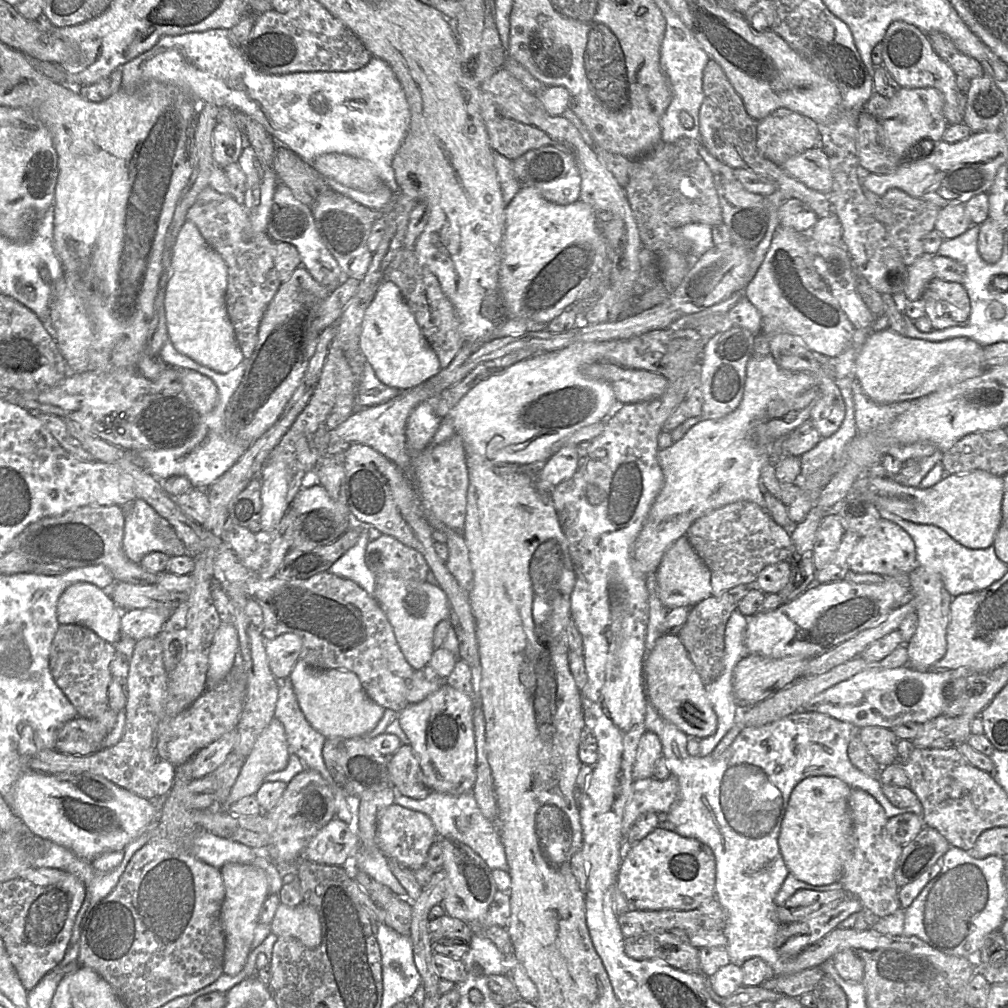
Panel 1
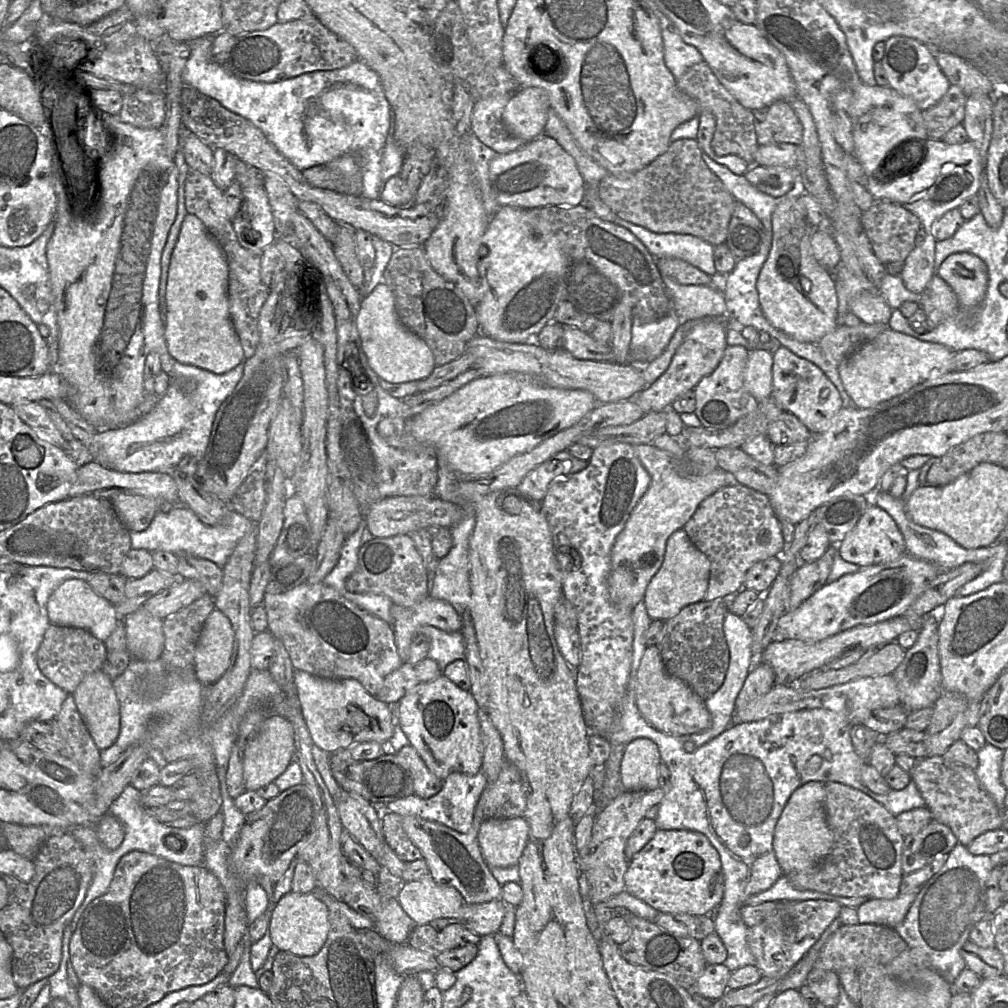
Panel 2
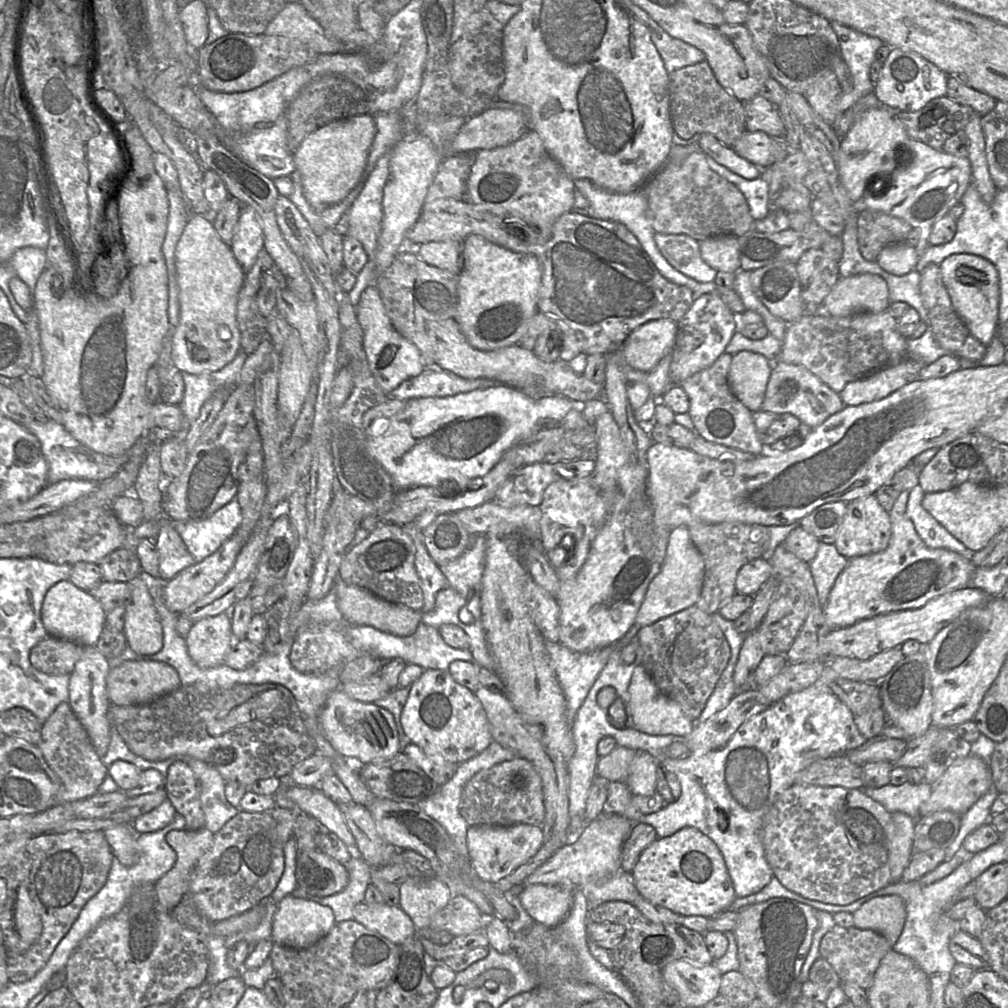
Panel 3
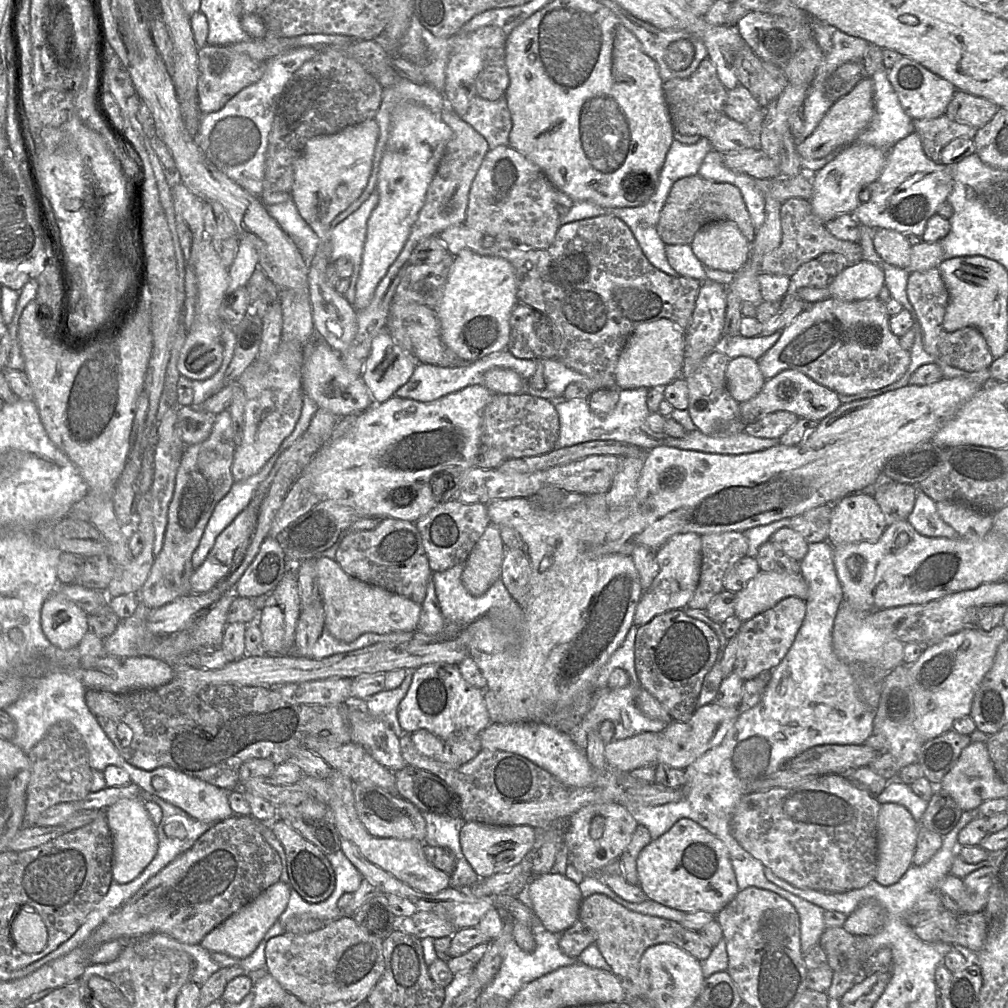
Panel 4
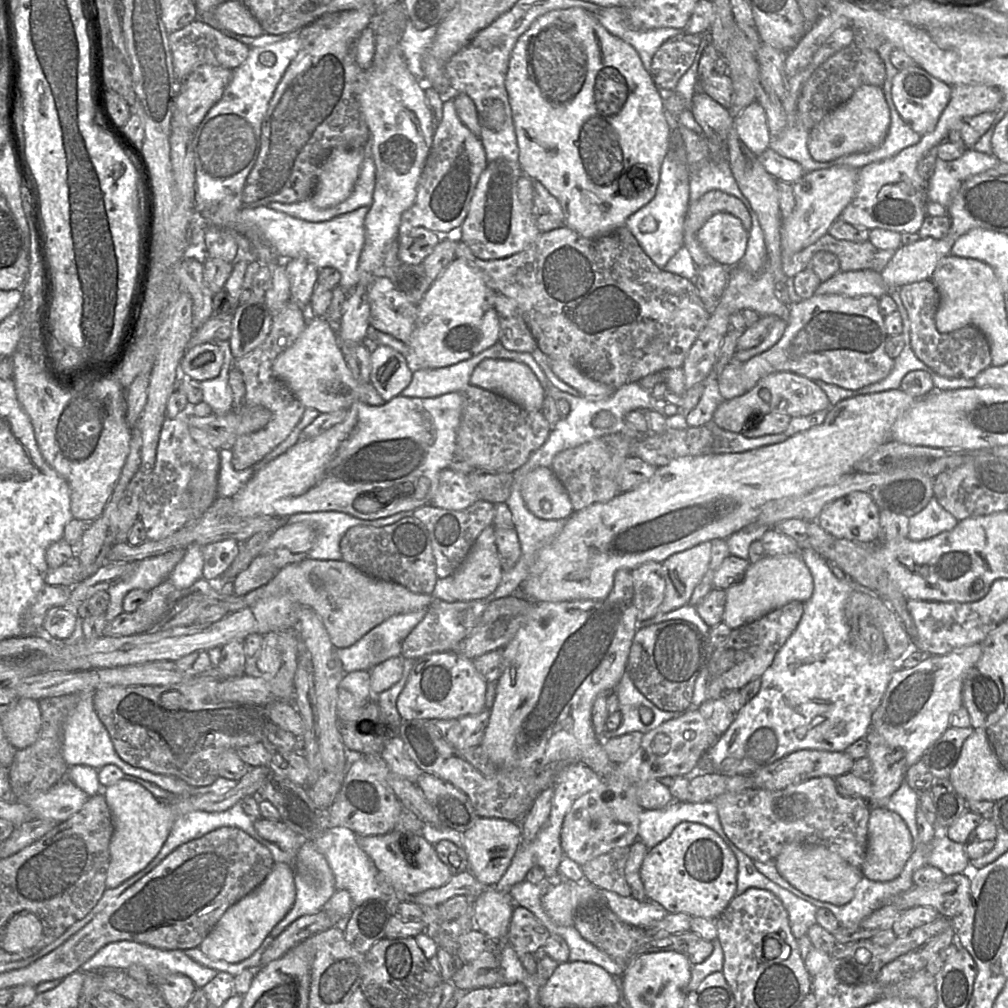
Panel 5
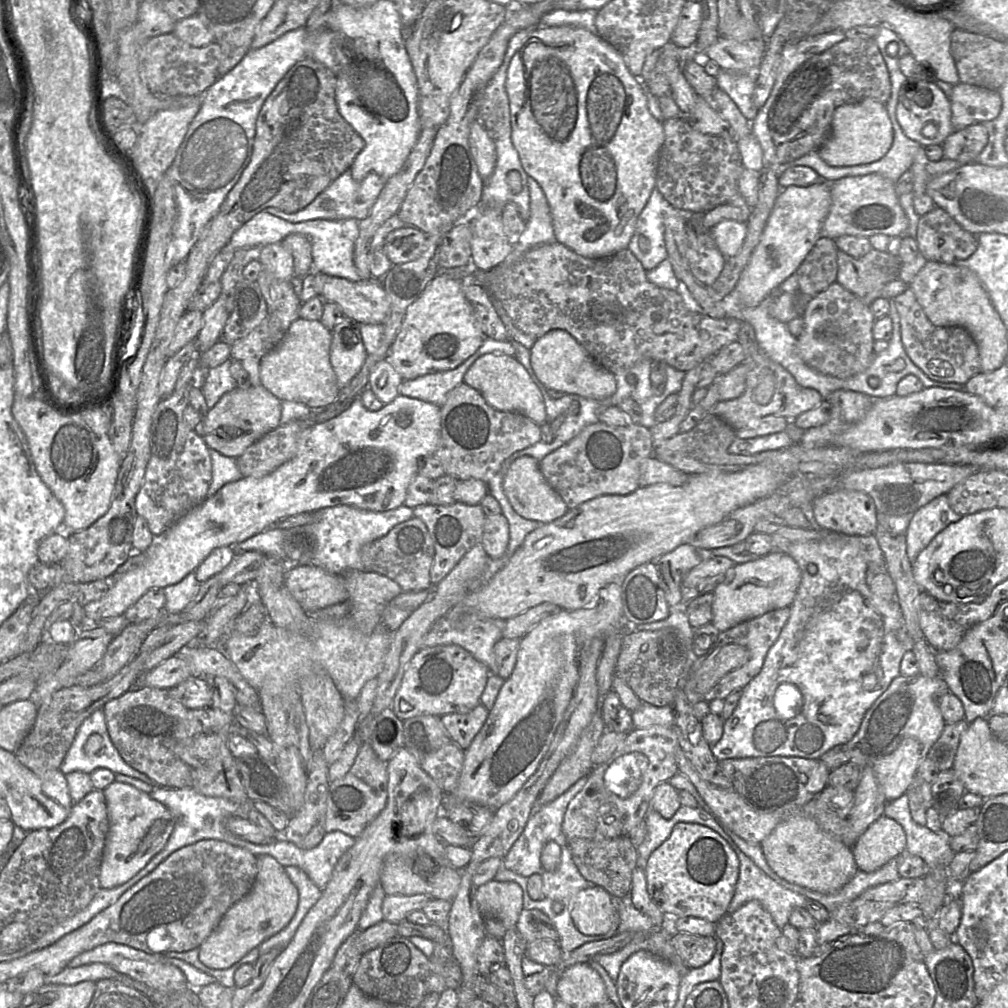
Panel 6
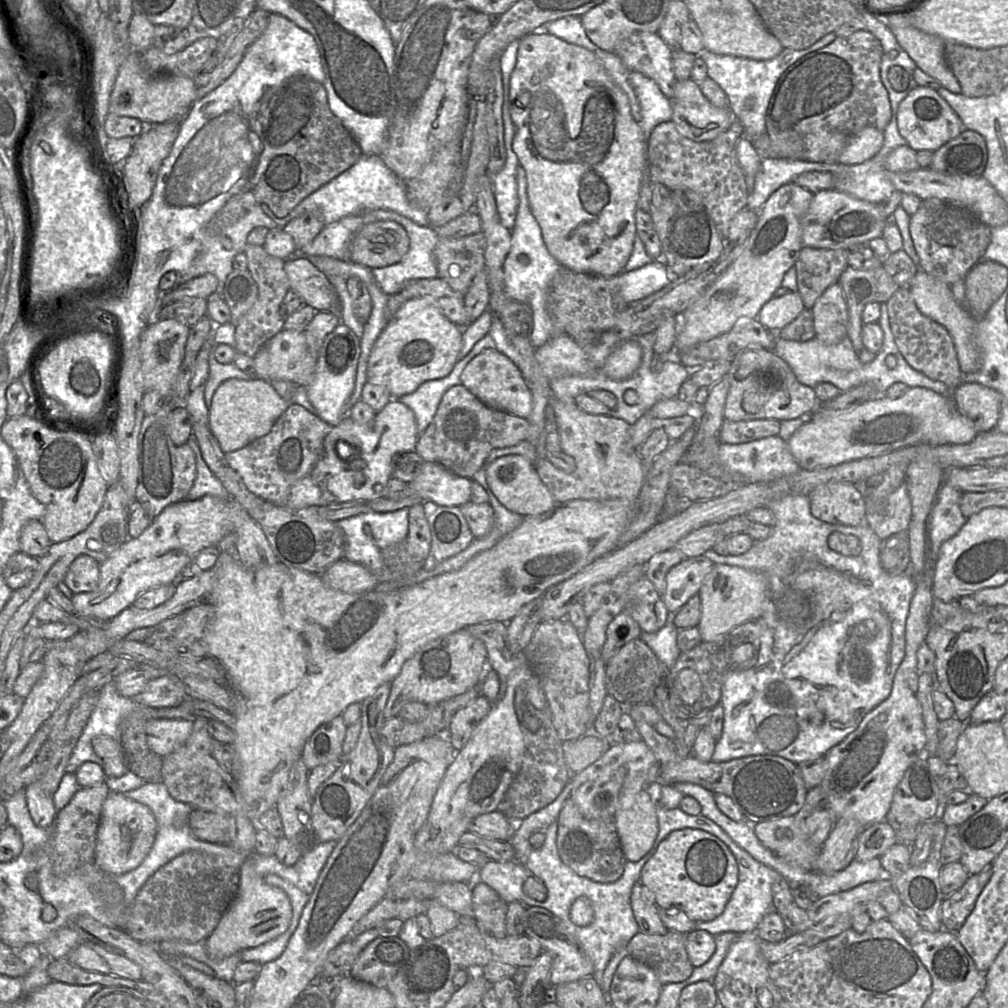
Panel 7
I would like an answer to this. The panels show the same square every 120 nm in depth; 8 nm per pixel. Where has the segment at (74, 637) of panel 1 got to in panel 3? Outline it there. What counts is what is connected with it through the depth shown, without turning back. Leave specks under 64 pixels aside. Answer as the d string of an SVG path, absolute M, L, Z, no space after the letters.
M48 635L31 649L32 666L47 675L71 675L86 646Z

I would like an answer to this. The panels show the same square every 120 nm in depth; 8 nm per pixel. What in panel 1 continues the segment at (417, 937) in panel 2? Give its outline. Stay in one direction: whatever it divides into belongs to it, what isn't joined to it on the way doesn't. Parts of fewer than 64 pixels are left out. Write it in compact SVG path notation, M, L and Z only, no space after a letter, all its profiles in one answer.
M445 914L428 922L429 936L433 944L468 944L474 930L459 920Z

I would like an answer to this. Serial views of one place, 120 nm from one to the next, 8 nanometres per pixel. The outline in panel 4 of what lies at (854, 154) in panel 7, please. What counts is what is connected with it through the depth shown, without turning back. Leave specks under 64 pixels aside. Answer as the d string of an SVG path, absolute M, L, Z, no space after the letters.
M861 80L846 96L834 102L816 129L796 145L796 151L803 159L821 159L854 143L869 126L874 114L873 80Z

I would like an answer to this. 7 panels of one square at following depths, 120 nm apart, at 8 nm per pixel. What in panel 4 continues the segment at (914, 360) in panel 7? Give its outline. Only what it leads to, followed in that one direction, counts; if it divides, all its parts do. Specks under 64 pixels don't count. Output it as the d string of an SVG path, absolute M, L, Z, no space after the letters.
M939 268L915 271L907 282L907 297L913 306L916 323L920 326L924 350L946 363L967 372L975 372L990 367L994 358L987 342L975 327L966 327L955 332L943 328L943 319L950 301L949 291L941 277Z

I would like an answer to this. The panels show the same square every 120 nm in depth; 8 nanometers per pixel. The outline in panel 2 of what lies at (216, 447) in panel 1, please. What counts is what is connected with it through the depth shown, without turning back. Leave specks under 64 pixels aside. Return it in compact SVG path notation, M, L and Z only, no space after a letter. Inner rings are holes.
M173 360L171 373L168 373L171 376L170 386L152 412L128 426L98 430L94 434L93 444L89 448L85 448L78 441L69 441L70 447L65 451L70 457L77 461L79 465L95 461L114 471L130 473L171 472L184 456L192 456L198 463L206 452L213 421L219 407L231 394L243 375L244 362L224 374L215 374L208 370ZM183 376L191 377L197 382L195 391L189 395L183 394L177 386L176 379Z

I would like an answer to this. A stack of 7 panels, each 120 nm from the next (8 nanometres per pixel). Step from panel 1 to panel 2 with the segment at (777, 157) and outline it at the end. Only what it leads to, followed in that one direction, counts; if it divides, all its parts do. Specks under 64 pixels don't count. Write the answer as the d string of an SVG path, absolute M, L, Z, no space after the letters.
M776 101L751 111L759 146L774 143L801 145L802 125L787 101Z

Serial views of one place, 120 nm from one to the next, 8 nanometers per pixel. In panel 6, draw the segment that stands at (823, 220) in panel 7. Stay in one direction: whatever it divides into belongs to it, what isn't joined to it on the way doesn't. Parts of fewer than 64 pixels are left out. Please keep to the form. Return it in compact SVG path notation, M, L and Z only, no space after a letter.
M876 173L845 177L831 183L832 204L823 222L821 237L835 241L843 235L868 238L876 234L889 237L906 235L908 219L894 186L894 182Z

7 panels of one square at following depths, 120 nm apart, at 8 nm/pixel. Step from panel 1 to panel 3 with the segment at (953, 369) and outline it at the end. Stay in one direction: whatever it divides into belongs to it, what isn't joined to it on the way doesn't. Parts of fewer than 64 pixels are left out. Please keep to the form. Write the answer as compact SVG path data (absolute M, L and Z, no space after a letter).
M908 354L903 361L849 382L840 392L846 406L881 400L917 380L924 364Z

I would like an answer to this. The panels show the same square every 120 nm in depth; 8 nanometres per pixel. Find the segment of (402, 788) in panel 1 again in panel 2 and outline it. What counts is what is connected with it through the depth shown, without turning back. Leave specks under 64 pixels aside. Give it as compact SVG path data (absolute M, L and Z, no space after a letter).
M406 745L396 753L412 772L414 795L427 799L442 789L445 780L437 777L429 770L412 745Z

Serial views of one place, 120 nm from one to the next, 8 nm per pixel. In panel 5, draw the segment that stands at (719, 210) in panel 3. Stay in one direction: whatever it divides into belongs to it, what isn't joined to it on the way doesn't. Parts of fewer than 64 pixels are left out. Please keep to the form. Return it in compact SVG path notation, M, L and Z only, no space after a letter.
M711 190L689 204L684 221L684 236L696 235L709 218L721 212L737 217L747 232L751 229L750 214L741 200L720 190Z

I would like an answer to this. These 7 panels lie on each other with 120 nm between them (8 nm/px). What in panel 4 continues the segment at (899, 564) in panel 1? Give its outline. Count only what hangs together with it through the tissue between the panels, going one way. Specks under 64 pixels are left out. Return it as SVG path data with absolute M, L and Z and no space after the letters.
M872 492L853 493L832 505L827 539L833 547L876 541L888 527Z

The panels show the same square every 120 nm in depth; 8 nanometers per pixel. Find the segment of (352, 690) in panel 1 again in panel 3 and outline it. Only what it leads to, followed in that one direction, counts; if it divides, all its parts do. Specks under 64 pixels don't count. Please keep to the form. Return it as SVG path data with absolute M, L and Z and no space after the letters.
M340 688L327 696L319 715L319 724L332 747L353 762L367 764L384 761L400 751L398 730L393 715L374 703L351 698Z

